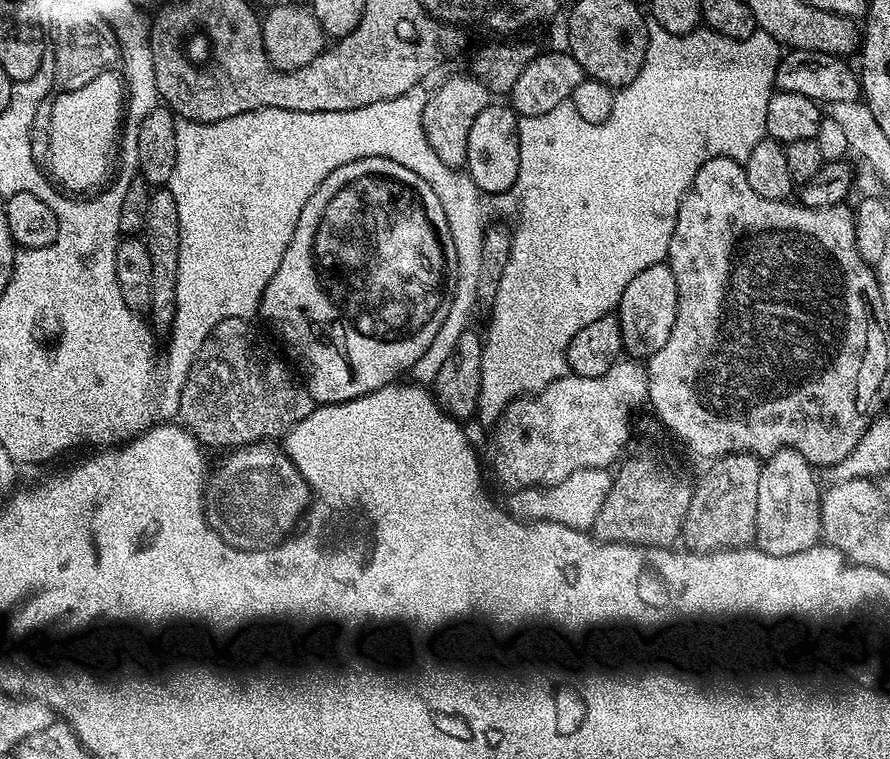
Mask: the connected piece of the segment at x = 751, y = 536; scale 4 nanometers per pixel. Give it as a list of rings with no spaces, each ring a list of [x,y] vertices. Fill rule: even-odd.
[[[732,452],[713,459],[704,477],[694,484],[689,510],[682,522],[680,540],[690,552],[729,552],[732,548],[747,548],[756,539],[758,522],[758,478],[761,461],[751,452]]]

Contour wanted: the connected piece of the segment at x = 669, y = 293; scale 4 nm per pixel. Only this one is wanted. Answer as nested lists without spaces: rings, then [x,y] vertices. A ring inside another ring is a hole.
[[[667,262],[646,266],[642,274],[634,274],[630,286],[622,292],[618,305],[624,352],[632,358],[647,358],[658,354],[674,330],[678,314],[678,282],[674,282],[672,267]]]

